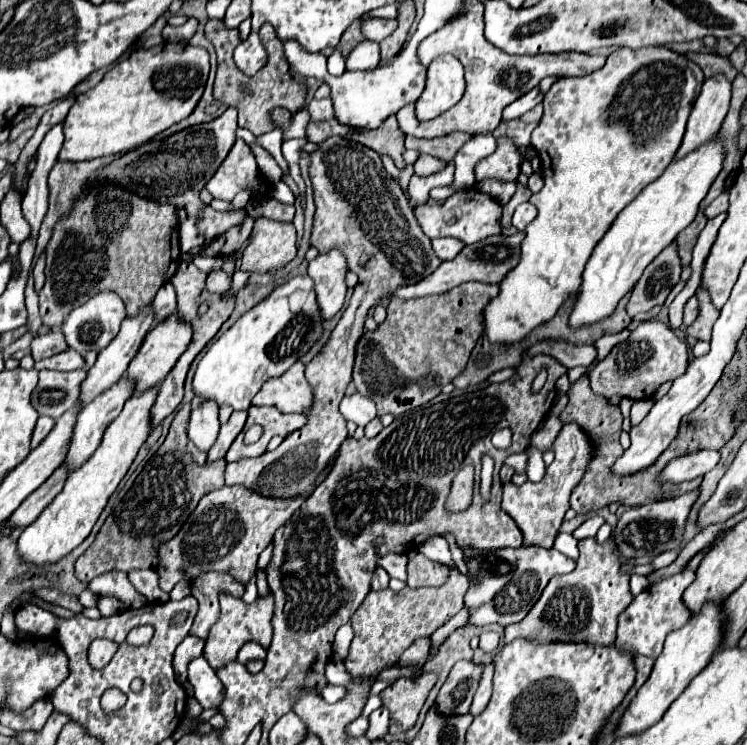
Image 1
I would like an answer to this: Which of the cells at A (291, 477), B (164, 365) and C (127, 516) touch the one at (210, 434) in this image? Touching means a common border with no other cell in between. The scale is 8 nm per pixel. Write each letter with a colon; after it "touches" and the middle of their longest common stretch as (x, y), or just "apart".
A: apart
B: apart
C: touches (187, 425)

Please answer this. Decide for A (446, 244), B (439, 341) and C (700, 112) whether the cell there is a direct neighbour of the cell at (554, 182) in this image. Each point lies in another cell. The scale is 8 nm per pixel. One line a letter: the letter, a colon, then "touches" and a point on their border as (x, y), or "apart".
A: apart
B: touches (486, 306)
C: touches (687, 119)

